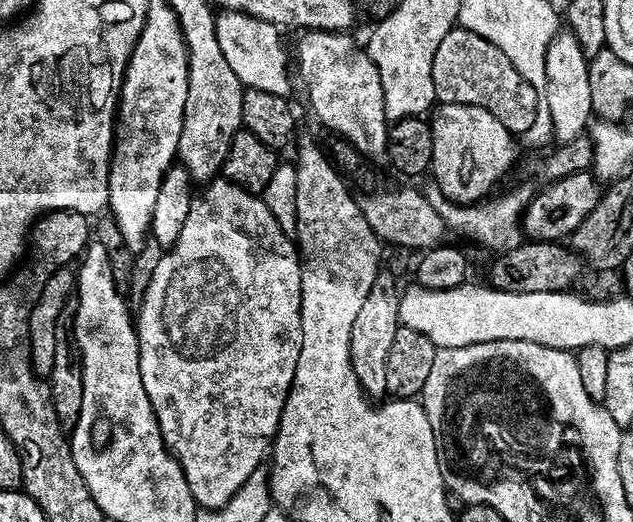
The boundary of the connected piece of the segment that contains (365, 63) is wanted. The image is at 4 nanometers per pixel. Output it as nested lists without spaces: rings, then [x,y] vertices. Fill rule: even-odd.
[[[307,32],[306,37],[302,41],[302,50],[298,53],[298,61],[302,64],[302,81],[306,84],[306,93],[310,96],[310,105],[314,108],[316,116],[322,120],[322,125],[326,129],[331,129],[331,134],[344,138],[348,143],[352,143],[356,147],[356,151],[360,151],[371,162],[378,163],[378,160],[387,156],[390,147],[390,125],[386,119],[386,104],[384,103],[384,83],[380,83],[380,71],[376,67],[376,63],[372,63],[369,52],[365,48],[362,49],[353,41],[352,36],[343,35],[342,33],[324,33],[324,32]]]

